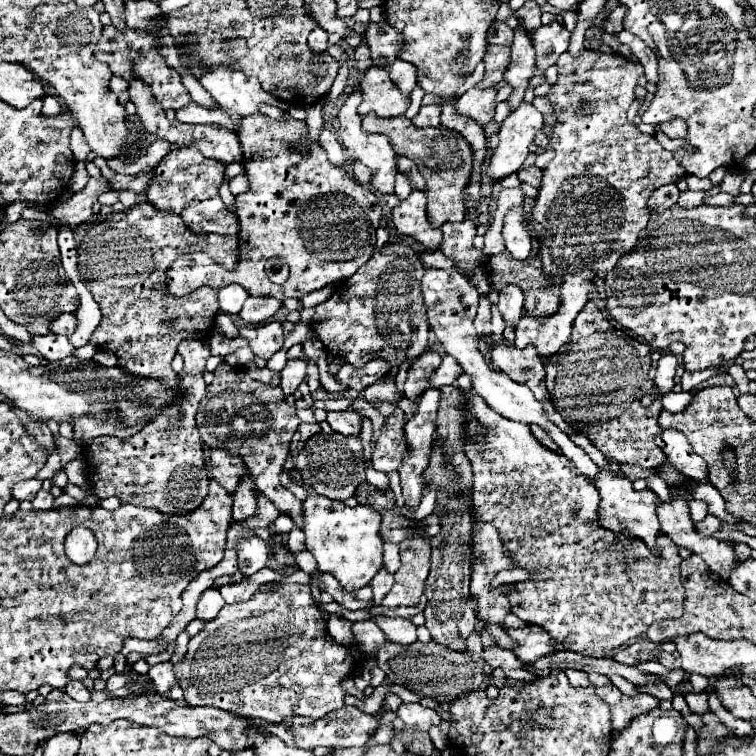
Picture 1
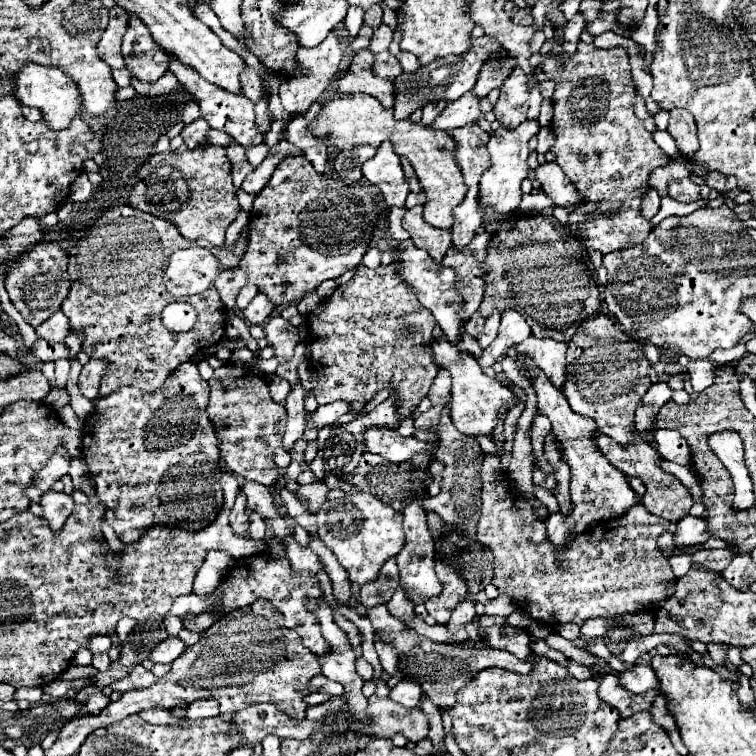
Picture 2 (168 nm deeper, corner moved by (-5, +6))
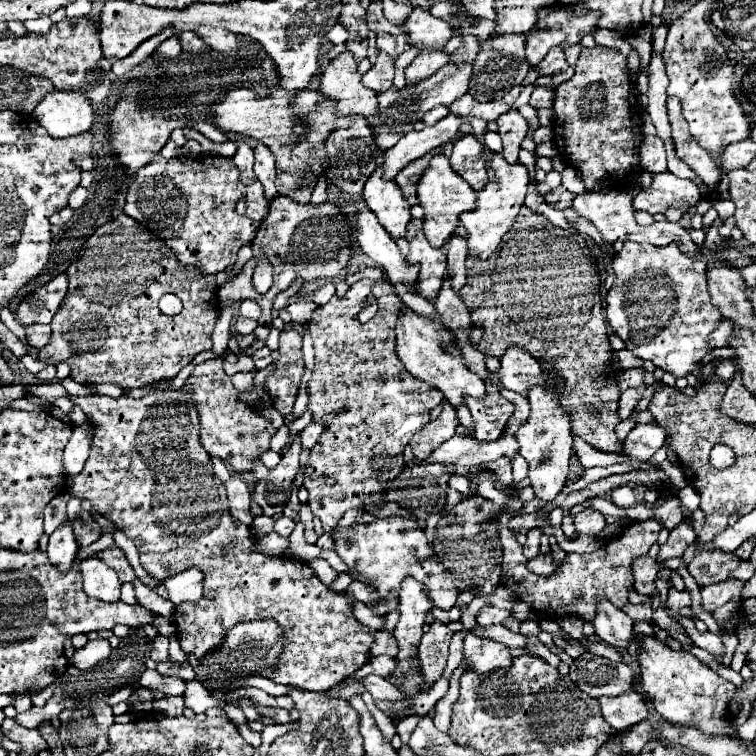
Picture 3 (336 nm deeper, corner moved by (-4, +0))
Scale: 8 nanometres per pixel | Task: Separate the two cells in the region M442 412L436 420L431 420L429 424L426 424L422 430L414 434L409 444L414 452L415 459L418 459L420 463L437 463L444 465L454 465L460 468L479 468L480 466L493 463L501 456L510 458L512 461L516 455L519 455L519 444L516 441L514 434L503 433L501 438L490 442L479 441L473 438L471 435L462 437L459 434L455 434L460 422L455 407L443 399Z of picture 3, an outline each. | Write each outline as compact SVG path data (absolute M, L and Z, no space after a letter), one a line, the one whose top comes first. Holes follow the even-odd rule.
M443 399L442 407L440 416L414 434L409 442L415 459L420 463L425 462L442 443L450 440L460 424L455 407L450 402Z
M503 433L501 438L490 442L476 440L476 438L473 438L471 435L462 437L459 434L455 434L450 440L442 443L437 450L432 452L425 463L439 462L444 465L452 464L455 467L460 466L460 468L471 469L479 468L487 463L493 463L493 461L498 460L501 456L506 456L506 458L510 458L512 461L516 455L519 455L519 444L514 434Z

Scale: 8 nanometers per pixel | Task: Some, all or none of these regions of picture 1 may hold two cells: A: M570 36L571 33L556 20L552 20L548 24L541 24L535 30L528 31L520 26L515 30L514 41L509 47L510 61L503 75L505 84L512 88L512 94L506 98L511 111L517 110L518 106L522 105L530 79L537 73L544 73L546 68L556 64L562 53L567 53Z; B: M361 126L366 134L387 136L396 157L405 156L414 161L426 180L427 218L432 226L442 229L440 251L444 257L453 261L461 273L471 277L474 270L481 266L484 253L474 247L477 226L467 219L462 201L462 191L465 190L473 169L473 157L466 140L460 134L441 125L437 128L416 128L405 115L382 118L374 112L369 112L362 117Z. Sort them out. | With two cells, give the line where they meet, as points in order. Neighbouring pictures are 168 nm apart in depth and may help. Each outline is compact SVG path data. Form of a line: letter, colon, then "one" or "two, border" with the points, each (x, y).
A: two, border (529, 31), (528, 34), (534, 51), (534, 65), (537, 72)
B: two, border (466, 219), (458, 222), (446, 221), (441, 227)

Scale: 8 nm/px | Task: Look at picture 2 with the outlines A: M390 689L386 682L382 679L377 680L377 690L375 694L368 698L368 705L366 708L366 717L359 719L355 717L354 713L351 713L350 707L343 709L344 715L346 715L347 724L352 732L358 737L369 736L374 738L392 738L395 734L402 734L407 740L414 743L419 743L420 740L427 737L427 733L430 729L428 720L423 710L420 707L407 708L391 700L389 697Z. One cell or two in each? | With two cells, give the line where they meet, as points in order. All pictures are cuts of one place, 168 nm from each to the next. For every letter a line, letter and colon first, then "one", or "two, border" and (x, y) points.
A: one

